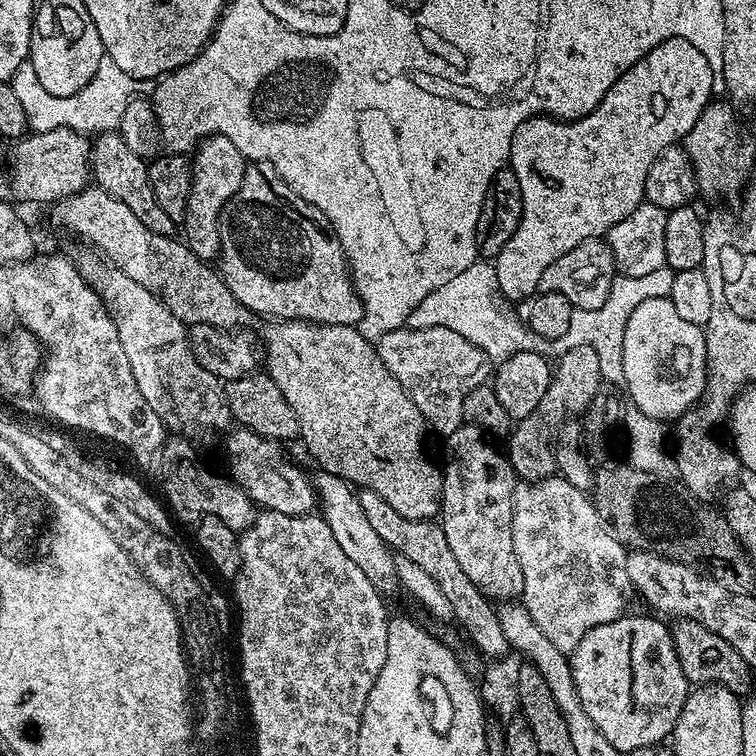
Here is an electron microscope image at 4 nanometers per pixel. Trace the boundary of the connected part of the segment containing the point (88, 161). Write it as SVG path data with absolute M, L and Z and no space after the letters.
M55 128L25 134L13 144L16 145L12 148L12 181L8 184L9 194L7 193L13 201L25 200L28 204L52 206L89 187L92 180L92 140L85 133L76 132L73 128Z

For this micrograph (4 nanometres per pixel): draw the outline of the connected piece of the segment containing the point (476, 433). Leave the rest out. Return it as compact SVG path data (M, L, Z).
M463 423L444 441L444 485L438 523L462 565L466 578L496 602L512 602L524 595L522 566L512 537L512 500L518 477L507 455L495 448L493 437L476 424Z

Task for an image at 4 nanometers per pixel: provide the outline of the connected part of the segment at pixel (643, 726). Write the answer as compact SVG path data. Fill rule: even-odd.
M625 614L614 622L594 626L570 653L582 710L590 714L590 722L621 754L659 745L659 740L667 741L690 693L674 650L671 627L652 616Z

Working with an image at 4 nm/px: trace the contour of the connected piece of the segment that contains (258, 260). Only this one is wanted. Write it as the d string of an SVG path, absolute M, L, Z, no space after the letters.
M254 160L249 163L246 174L242 178L242 186L238 186L238 194L226 202L226 206L220 215L220 254L218 257L218 271L223 276L230 294L242 302L242 306L248 308L249 313L260 316L268 316L272 320L308 320L311 324L351 324L359 325L364 317L364 304L360 300L360 295L356 292L356 285L352 283L350 269L348 267L348 258L344 254L344 248L340 245L340 236L332 231L332 225L318 210L318 206L310 206L306 198L294 194L290 190L287 180L283 180L274 170L274 166L265 160Z

